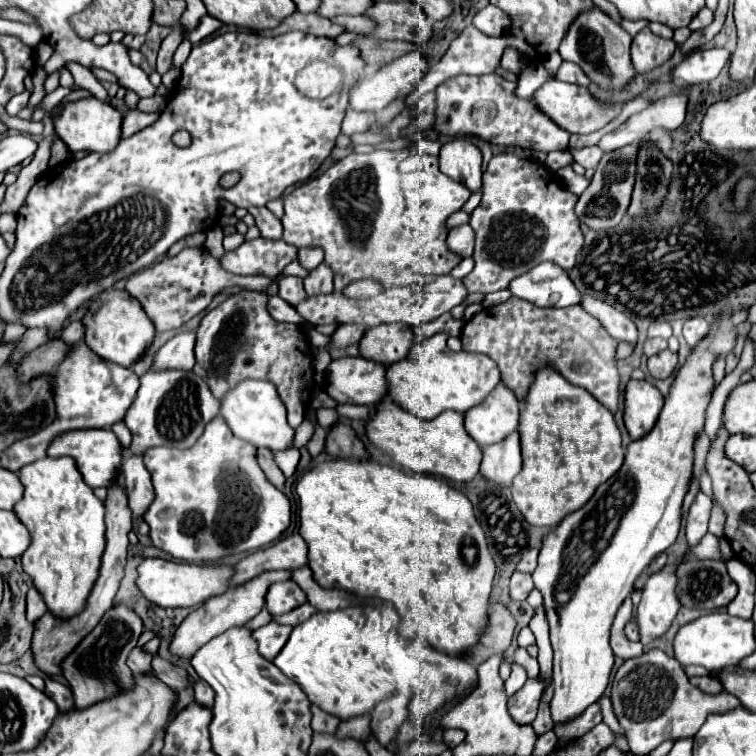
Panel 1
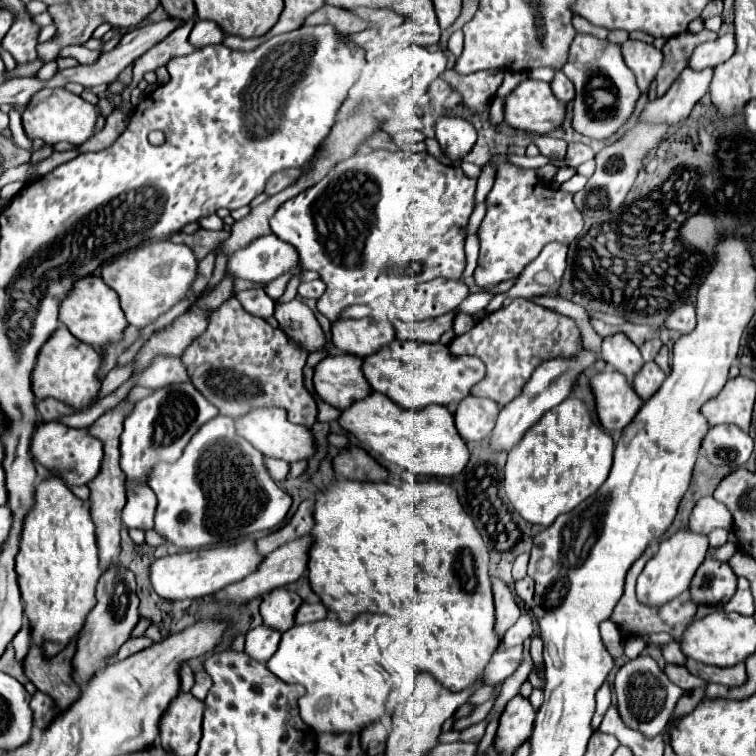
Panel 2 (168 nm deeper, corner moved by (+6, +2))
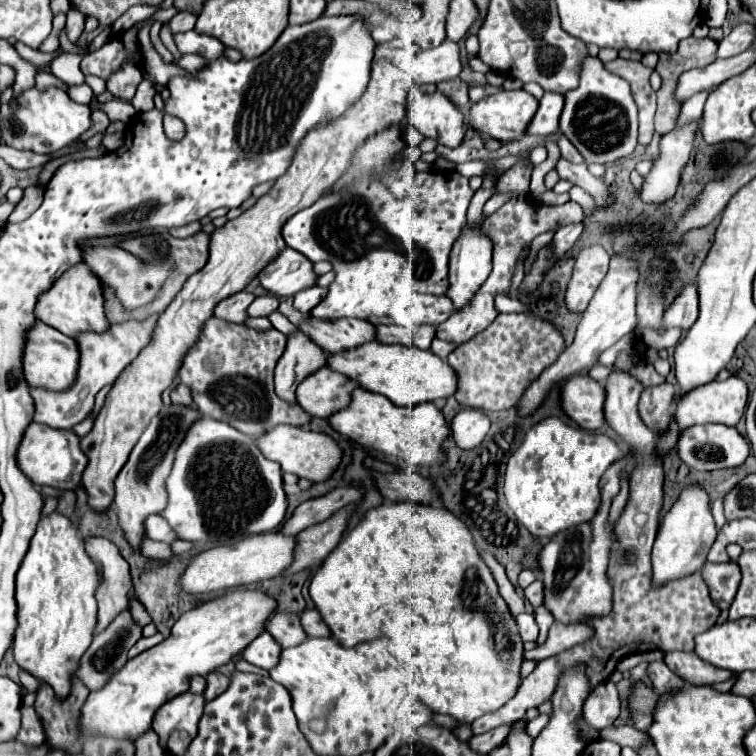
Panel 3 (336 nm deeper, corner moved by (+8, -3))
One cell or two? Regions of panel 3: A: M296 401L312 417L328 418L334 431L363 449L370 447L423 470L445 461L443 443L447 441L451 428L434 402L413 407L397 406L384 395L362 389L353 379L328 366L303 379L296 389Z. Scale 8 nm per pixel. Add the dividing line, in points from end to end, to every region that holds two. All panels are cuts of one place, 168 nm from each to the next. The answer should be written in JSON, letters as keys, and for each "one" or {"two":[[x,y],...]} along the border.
{"A":{"two":[[359,385],[351,394],[348,405],[327,417]]}}

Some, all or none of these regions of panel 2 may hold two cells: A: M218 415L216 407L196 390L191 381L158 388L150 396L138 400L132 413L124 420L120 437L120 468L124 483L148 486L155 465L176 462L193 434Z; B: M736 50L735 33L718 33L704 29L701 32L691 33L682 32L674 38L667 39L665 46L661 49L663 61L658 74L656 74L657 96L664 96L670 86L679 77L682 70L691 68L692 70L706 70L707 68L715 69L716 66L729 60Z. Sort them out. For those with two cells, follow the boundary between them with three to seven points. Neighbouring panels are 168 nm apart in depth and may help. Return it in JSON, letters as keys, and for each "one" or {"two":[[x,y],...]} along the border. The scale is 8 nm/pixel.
{"A":"one","B":{"two":[[719,34],[714,39],[704,41],[692,52],[687,62],[688,66]]}}

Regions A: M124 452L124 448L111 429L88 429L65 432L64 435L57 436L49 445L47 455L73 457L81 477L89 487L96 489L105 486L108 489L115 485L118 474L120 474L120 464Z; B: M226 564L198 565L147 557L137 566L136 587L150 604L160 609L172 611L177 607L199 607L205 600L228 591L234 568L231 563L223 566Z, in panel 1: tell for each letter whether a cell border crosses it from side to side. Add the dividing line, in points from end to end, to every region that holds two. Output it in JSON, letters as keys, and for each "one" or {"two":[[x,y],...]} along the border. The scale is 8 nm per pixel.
{"A":"one","B":"one"}

